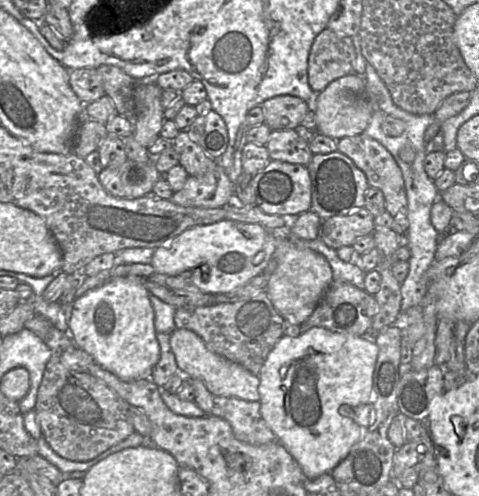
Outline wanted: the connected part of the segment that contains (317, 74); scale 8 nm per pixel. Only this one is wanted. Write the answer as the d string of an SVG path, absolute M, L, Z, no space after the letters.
M325 28L314 39L308 57L308 83L319 93L332 81L354 70L356 51L352 37Z

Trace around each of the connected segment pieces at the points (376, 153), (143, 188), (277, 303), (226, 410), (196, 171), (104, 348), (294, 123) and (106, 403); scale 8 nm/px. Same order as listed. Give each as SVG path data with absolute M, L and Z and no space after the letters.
M361 133L337 141L337 151L349 157L362 170L370 187L380 189L385 198L385 210L393 217L407 215L408 199L402 171L393 155L377 140Z
M155 157L146 163L127 159L119 167L105 167L98 173L98 179L107 193L124 199L140 198L150 193L161 176L155 166Z
M279 237L273 258L277 267L268 278L266 294L285 320L301 325L333 284L331 266L322 254L311 249L300 249L288 237Z
M184 376L184 381L193 387L194 402L197 406L207 416L225 419L238 440L250 445L263 445L277 441L261 415L259 401L215 397L200 380Z
M186 130L179 131L173 139L173 149L178 154L179 164L190 176L203 175L217 166L217 160L209 157L200 146L194 143Z
M114 277L77 298L72 304L68 325L75 345L87 352L106 371L127 382L150 379L152 369L160 357L160 346L154 328L154 311L149 301L149 292L138 279Z
M279 95L261 104L265 124L271 131L294 130L309 111L309 105L299 97Z
M52 352L46 365L34 411L46 442L59 456L74 462L93 460L134 432L148 440L152 430L149 418L141 409L130 405L103 381L88 372L67 369L61 363L61 354L56 352Z

